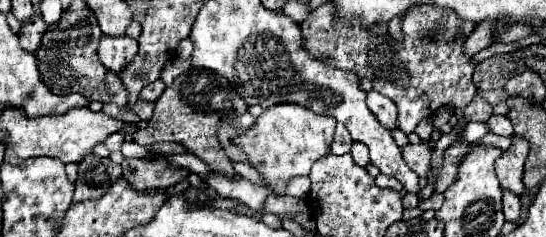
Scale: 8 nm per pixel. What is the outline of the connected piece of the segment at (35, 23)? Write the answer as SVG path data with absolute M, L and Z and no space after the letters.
M32 17L30 25L22 25L22 33L20 33L20 43L24 45L26 51L30 53L36 53L36 49L40 47L42 43L42 37L46 33L48 25L42 21L42 17Z

